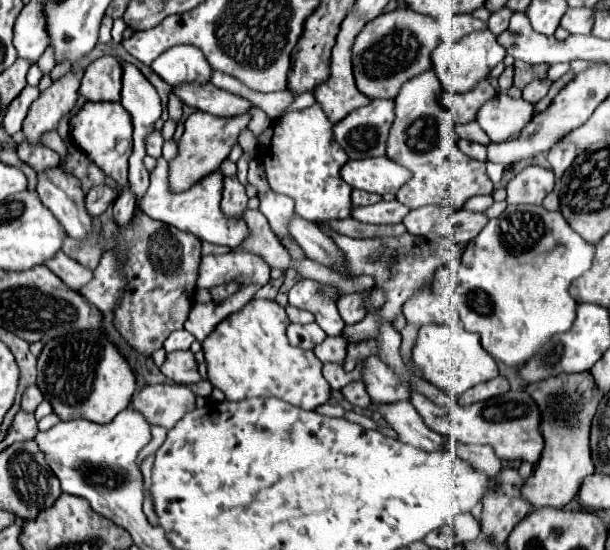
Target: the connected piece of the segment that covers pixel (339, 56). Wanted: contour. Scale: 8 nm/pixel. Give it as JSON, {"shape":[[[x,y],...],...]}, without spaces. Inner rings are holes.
{"shape":[[[346,18],[342,24],[340,24],[340,32],[336,36],[336,44],[332,48],[332,56],[330,56],[330,76],[316,86],[314,90],[314,98],[316,102],[322,106],[324,114],[328,116],[328,120],[332,124],[340,122],[344,116],[348,116],[352,110],[360,108],[360,106],[366,106],[370,104],[370,98],[366,98],[364,94],[360,94],[356,90],[356,84],[354,84],[354,76],[352,76],[352,62],[350,62],[350,48],[354,44],[354,38],[356,34],[364,28],[364,22],[362,20],[354,20],[354,18]]]}

